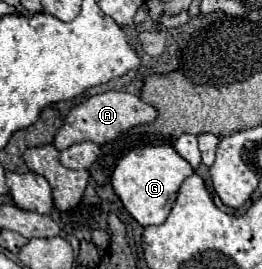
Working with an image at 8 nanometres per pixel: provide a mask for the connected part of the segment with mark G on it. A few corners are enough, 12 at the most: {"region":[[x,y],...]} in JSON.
{"region":[[172,145],[136,147],[110,177],[142,227],[166,221],[194,169]]}

